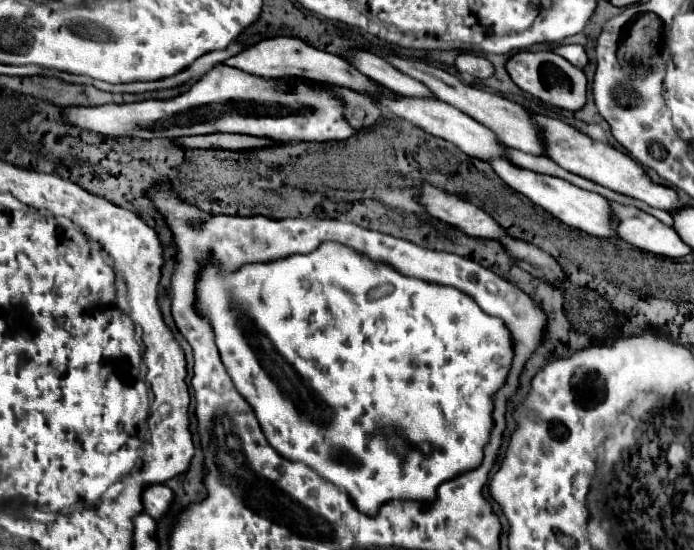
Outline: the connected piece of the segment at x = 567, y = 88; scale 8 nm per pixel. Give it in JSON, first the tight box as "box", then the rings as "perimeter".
{"box":[506,51,588,111],"perimeter":[[[520,51],[516,53],[508,63],[506,69],[512,77],[512,81],[526,93],[538,97],[544,103],[550,103],[560,109],[568,111],[580,111],[586,105],[586,87],[588,79],[580,67],[574,67],[560,55],[554,55],[554,51]]]}

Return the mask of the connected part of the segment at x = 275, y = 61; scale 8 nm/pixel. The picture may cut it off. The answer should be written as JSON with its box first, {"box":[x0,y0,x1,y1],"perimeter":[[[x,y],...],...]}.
{"box":[224,37,398,107],"perimeter":[[[274,37],[274,39],[262,39],[260,43],[244,49],[242,53],[230,57],[224,61],[230,67],[236,67],[240,71],[246,71],[250,75],[258,75],[258,77],[304,77],[304,79],[314,79],[320,83],[328,83],[328,85],[338,85],[338,87],[348,87],[350,91],[368,95],[372,101],[376,101],[376,105],[380,107],[380,97],[388,97],[388,99],[398,99],[398,93],[388,91],[388,87],[380,87],[376,81],[366,79],[366,75],[362,75],[360,71],[356,71],[356,67],[352,67],[350,61],[334,55],[334,53],[326,53],[320,51],[312,45],[308,45],[306,41],[298,39],[298,37]]]}

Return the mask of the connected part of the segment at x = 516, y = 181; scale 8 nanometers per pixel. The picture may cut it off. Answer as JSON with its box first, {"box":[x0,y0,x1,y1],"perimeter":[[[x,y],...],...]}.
{"box":[490,159,618,237],"perimeter":[[[494,159],[494,161],[490,161],[490,165],[512,189],[526,195],[532,203],[536,203],[542,209],[546,209],[548,213],[552,213],[556,219],[560,219],[568,227],[580,229],[580,231],[594,235],[594,237],[616,237],[618,221],[614,219],[614,213],[612,213],[608,199],[604,199],[602,195],[584,191],[584,189],[580,189],[572,183],[566,183],[564,179],[558,179],[558,177],[548,177],[548,175],[540,175],[540,173],[534,173],[528,169],[512,167],[504,159]]]}

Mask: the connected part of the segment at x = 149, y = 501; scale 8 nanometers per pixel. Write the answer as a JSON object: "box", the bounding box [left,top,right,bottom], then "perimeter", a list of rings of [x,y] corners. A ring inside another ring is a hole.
{"box":[142,485,174,519],"perimeter":[[[146,485],[142,491],[144,511],[154,519],[160,519],[162,515],[166,515],[172,497],[174,493],[166,485]]]}

